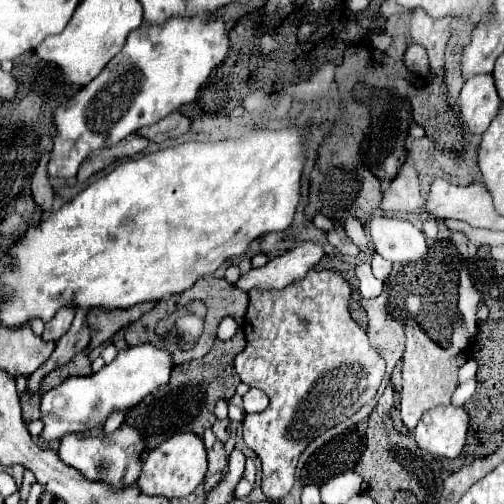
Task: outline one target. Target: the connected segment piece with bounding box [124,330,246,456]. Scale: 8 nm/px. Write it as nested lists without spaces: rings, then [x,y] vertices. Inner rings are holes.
[[[242,330],[228,342],[222,342],[216,338],[214,348],[202,360],[190,360],[176,366],[172,372],[172,380],[162,390],[150,394],[146,400],[142,400],[136,408],[132,408],[126,414],[124,424],[134,426],[142,434],[142,440],[144,440],[142,456],[146,456],[160,442],[168,440],[170,436],[178,432],[190,430],[192,434],[202,436],[204,430],[214,424],[216,402],[220,398],[232,398],[236,392],[236,386],[240,384],[240,378],[234,372],[234,358],[236,354],[244,350],[244,346],[246,346],[246,338]],[[208,404],[210,404],[210,422],[208,422]]]

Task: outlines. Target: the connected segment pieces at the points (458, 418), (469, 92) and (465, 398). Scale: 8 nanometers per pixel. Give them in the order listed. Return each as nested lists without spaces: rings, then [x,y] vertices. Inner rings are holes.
[[[444,406],[422,416],[414,428],[416,444],[430,456],[458,458],[464,450],[468,430],[468,414],[464,408]]]
[[[480,74],[466,80],[460,92],[460,110],[470,132],[482,134],[490,126],[498,108],[500,98],[492,74]]]
[[[473,377],[459,386],[453,394],[451,403],[456,406],[464,406],[473,397],[476,385],[476,377]]]

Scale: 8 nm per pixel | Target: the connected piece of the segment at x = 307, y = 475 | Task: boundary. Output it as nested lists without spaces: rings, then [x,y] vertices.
[[[368,414],[358,420],[358,422],[350,422],[350,418],[334,428],[330,428],[328,432],[324,432],[322,436],[318,436],[314,442],[308,444],[308,448],[302,454],[302,470],[300,470],[300,480],[302,484],[318,484],[322,486],[324,482],[328,482],[330,478],[346,472],[346,470],[354,470],[354,466],[358,464],[362,452],[366,450],[366,440],[364,440],[364,432],[366,432],[366,422],[368,422]]]

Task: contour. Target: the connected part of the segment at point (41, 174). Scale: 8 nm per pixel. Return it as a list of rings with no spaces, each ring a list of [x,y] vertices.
[[[40,162],[34,176],[32,176],[32,196],[36,204],[42,210],[52,210],[54,202],[54,190],[48,184],[48,172],[46,172],[46,162]]]

